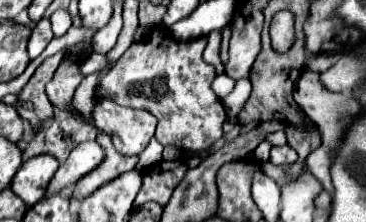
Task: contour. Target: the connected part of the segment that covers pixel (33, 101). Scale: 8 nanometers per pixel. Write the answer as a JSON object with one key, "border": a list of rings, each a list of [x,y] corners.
{"border":[[[59,51],[57,55],[45,59],[37,67],[33,77],[25,85],[25,89],[21,89],[21,93],[17,95],[17,103],[19,103],[17,113],[21,113],[21,119],[31,123],[33,131],[39,131],[47,121],[53,119],[53,109],[51,109],[51,101],[47,99],[45,85],[53,79],[63,57],[65,57],[65,53]]]}

